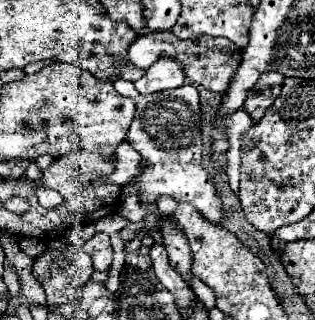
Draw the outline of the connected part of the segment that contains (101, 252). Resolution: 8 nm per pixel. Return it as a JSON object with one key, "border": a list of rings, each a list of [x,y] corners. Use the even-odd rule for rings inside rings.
{"border":[[[104,232],[94,234],[84,246],[82,246],[94,260],[94,270],[104,272],[112,264],[112,246],[110,246],[110,236]]]}

